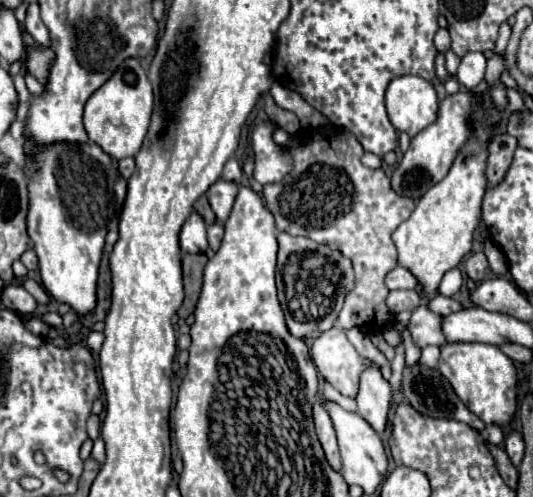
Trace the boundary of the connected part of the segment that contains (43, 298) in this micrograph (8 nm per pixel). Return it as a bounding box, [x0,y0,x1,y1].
[23,278,49,306]

